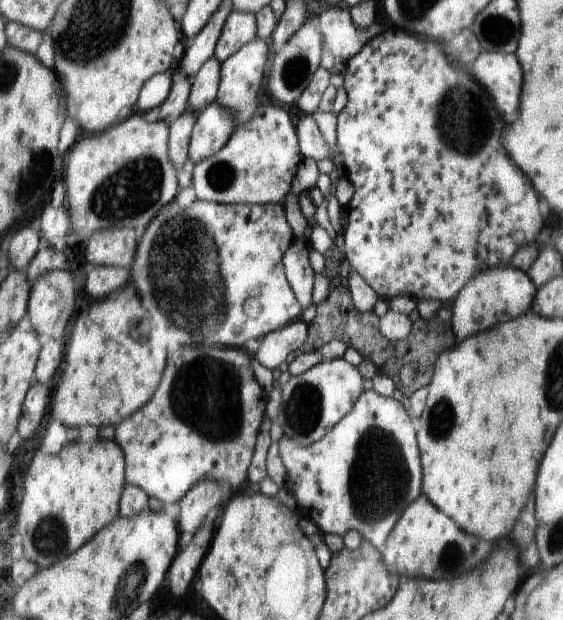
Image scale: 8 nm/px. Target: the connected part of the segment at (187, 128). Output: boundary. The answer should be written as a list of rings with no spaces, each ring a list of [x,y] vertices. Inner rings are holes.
[[[187,107],[184,113],[181,113],[170,123],[169,156],[178,172],[184,169],[184,163],[189,157],[189,143],[196,120],[196,113],[190,107]]]

